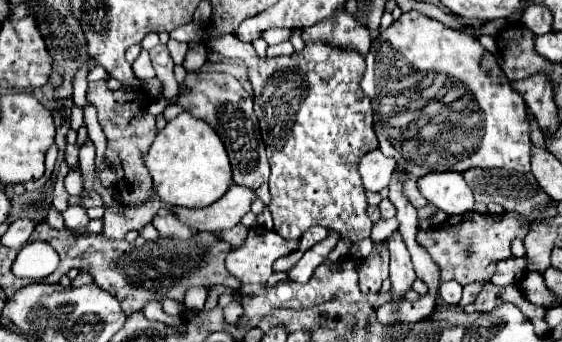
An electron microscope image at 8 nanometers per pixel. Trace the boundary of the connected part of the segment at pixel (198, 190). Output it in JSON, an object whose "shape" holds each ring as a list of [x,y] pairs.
{"shape":[[[186,111],[168,121],[166,127],[156,135],[146,157],[146,167],[160,199],[166,205],[208,207],[232,185],[232,169],[224,143],[220,143],[220,137],[216,131],[212,131],[212,127],[208,127],[208,123],[188,115]]]}

